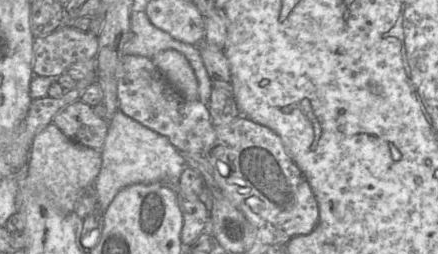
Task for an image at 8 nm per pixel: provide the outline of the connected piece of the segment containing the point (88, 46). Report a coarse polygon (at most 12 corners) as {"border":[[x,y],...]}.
{"border":[[71,24],[34,35],[34,74],[96,58],[98,36]]}

